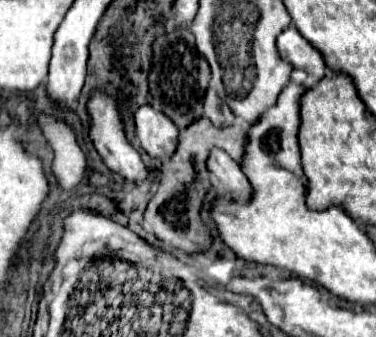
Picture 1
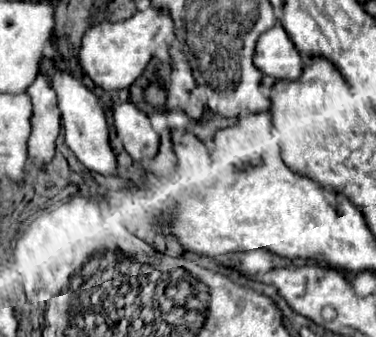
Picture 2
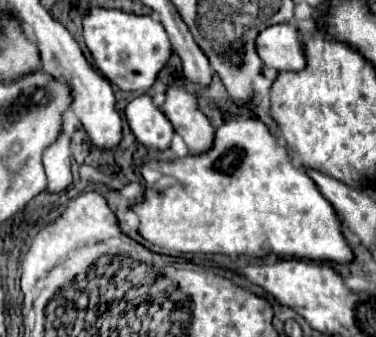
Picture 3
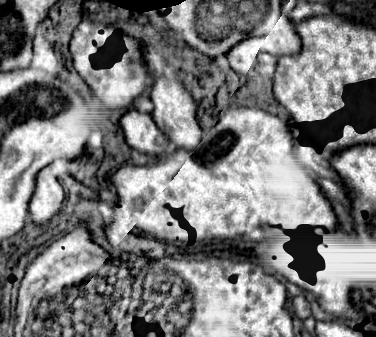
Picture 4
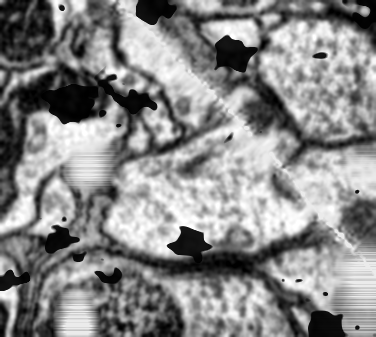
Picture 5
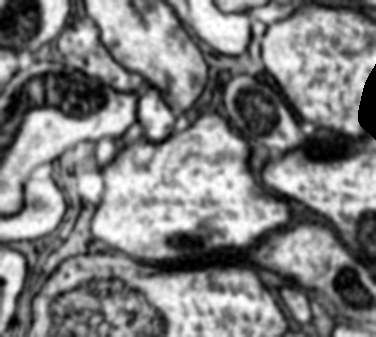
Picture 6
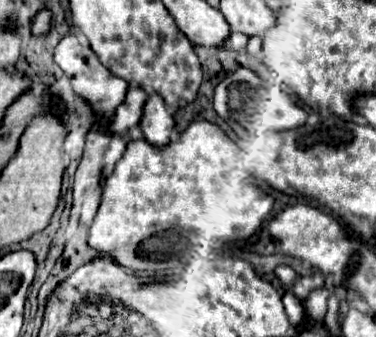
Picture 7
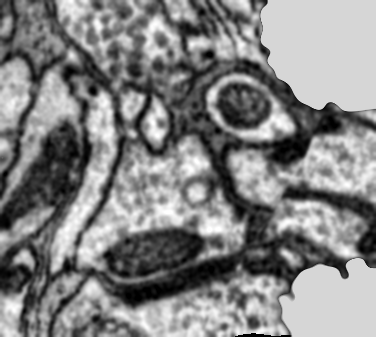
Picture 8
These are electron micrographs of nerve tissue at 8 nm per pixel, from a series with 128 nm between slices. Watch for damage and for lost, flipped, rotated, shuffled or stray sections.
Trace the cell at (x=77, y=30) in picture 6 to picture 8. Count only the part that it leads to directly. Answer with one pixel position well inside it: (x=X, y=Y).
(x=100, y=113)

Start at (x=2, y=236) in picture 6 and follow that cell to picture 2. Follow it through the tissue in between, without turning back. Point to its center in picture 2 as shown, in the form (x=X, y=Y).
(x=42, y=145)

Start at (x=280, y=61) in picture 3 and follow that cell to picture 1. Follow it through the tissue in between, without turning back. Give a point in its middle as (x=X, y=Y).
(x=302, y=55)

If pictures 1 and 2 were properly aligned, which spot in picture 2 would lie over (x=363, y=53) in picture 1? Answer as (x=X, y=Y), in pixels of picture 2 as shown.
(x=348, y=59)

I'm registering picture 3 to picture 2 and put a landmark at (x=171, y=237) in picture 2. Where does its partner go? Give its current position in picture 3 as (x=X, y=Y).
(x=176, y=236)

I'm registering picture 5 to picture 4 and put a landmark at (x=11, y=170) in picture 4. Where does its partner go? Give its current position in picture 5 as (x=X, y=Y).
(x=26, y=164)

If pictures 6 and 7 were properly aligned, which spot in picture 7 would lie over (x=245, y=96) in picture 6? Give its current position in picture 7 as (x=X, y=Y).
(x=245, y=103)

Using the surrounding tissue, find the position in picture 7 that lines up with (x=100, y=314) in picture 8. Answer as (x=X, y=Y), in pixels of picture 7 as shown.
(x=104, y=308)

